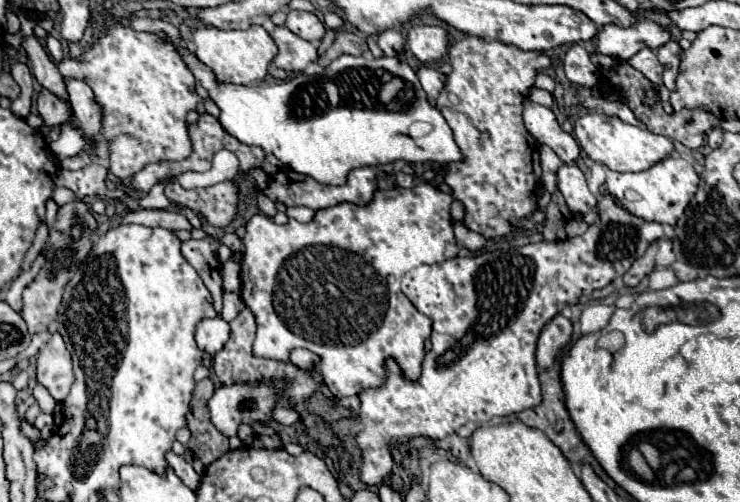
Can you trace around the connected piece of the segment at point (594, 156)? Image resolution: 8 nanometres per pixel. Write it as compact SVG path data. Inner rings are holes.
M598 113L582 115L574 123L574 137L576 137L580 149L592 161L606 165L612 171L644 171L674 151L670 139L656 135L648 129L628 125L628 123L620 121L618 117L606 117L606 115L598 115Z

